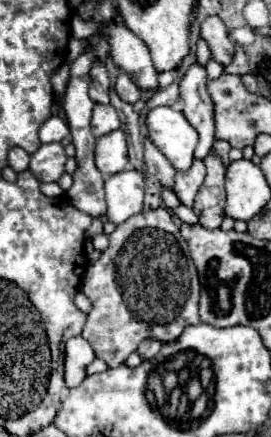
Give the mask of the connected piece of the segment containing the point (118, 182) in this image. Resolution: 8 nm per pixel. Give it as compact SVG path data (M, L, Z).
M125 170L105 180L107 220L121 224L143 212L143 176L137 170Z

